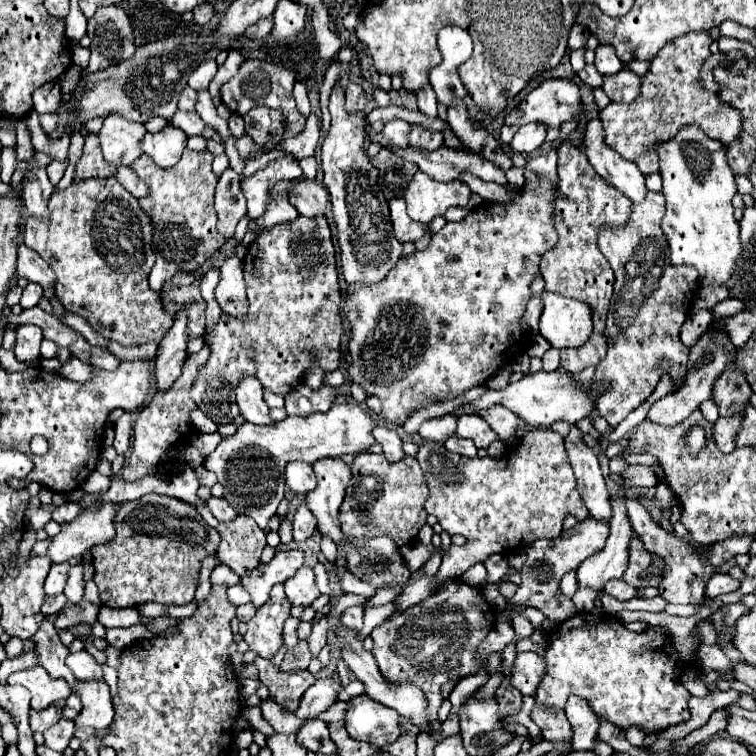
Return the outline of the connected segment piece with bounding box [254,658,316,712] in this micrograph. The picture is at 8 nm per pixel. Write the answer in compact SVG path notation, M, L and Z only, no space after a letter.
M254 660L256 668L260 670L260 682L270 690L274 702L278 702L286 712L296 712L302 694L314 684L314 676L308 670L298 672L282 672L272 660Z

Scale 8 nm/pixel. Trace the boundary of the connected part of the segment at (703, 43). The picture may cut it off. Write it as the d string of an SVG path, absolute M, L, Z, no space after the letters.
M688 32L668 46L664 46L658 56L650 62L650 70L646 76L642 76L642 92L640 98L636 98L632 104L610 104L604 110L600 110L600 120L606 130L606 144L610 144L622 158L634 162L642 174L658 172L658 152L654 150L658 142L670 140L676 136L676 132L686 124L696 124L704 128L704 132L710 138L720 140L722 144L730 144L736 140L742 132L742 116L736 108L730 108L726 104L720 104L718 94L706 92L700 84L700 66L710 56L708 46L712 44L712 38L708 32Z

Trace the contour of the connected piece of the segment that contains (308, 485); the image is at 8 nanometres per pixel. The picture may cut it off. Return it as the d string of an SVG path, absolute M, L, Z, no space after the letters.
M290 462L286 464L286 484L292 492L296 494L306 494L310 490L314 490L314 484L316 484L316 476L314 476L314 470L312 470L312 464L306 464L306 462Z

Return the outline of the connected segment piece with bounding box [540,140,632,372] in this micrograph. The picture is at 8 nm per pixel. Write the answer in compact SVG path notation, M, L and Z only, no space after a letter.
M564 140L558 146L558 202L556 202L556 230L558 230L558 244L554 250L546 252L542 256L542 276L546 282L546 290L558 292L562 296L582 300L592 308L592 322L594 330L588 342L580 348L566 348L560 350L560 366L566 372L580 372L588 366L596 366L606 356L606 312L612 296L612 284L614 284L614 272L608 264L608 260L602 256L598 248L598 230L602 224L610 226L624 226L630 220L632 202L628 196L622 196L616 188L610 188L606 180L602 180L594 168L590 166L588 158L580 152L576 144L570 140Z

